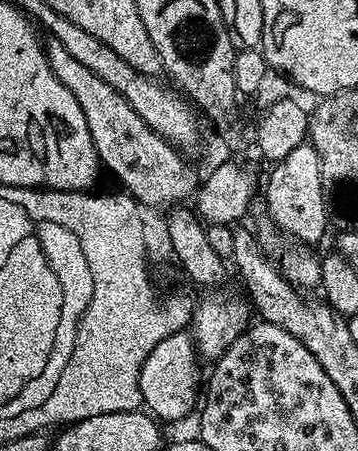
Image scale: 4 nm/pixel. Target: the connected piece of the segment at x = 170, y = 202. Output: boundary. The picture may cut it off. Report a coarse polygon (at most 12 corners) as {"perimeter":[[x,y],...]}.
{"perimeter":[[50,37],[102,167],[142,207],[188,203],[199,174],[107,80]]}

